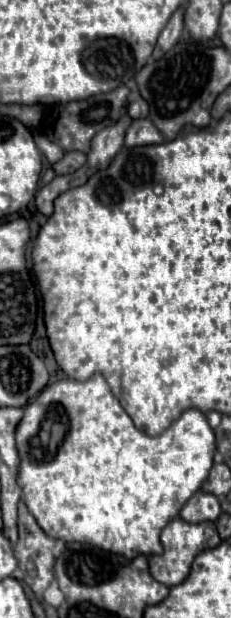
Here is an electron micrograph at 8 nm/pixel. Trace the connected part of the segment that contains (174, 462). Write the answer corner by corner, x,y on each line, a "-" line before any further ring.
95,373
89,381
75,381
75,379
61,379
57,383
47,385
39,397
35,401
31,401
25,407
25,415
17,427
17,451
21,457
21,467
19,467
19,487
23,489
23,501
27,505
27,509
33,513
33,517
37,519
39,527
53,539
61,539
61,541
79,541
79,543
87,543
111,553
119,553
127,559
135,559
135,555
155,555
155,553
163,553
163,545
159,541
159,533
161,529
179,515
181,507
189,501
189,497
193,493
197,493
201,489
201,483
207,479
209,469
213,465
213,455
215,455
215,433
207,423
205,413
201,413
199,409
187,409
163,435
151,437
143,431
139,431
131,417
125,413
125,409
121,407
121,403
117,401
117,397
111,393
105,377
101,373

